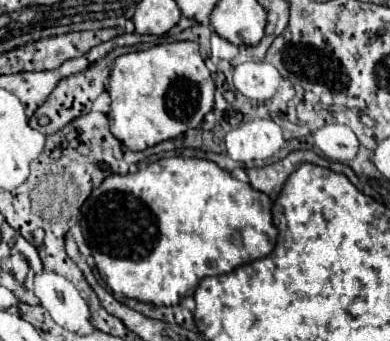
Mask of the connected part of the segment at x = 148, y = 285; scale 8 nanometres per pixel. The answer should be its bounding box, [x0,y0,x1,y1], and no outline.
[82,157,278,305]

